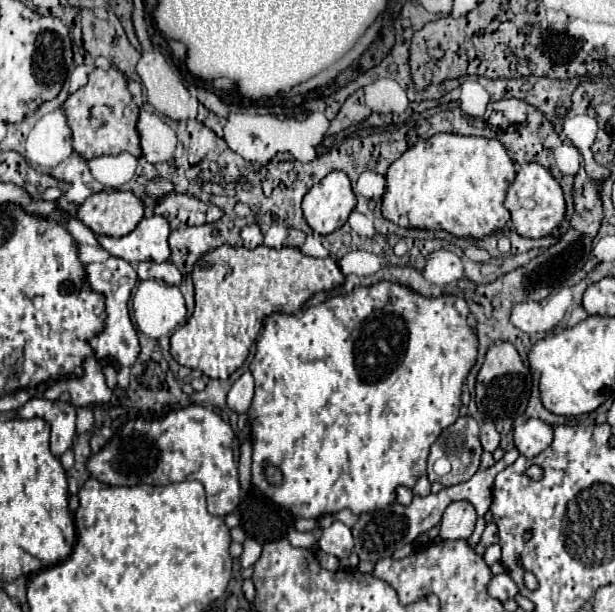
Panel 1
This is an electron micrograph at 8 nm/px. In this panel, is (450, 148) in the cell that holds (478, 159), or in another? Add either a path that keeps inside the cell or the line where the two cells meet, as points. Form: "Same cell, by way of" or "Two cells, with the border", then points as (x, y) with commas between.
Same cell, by way of (463, 157)

